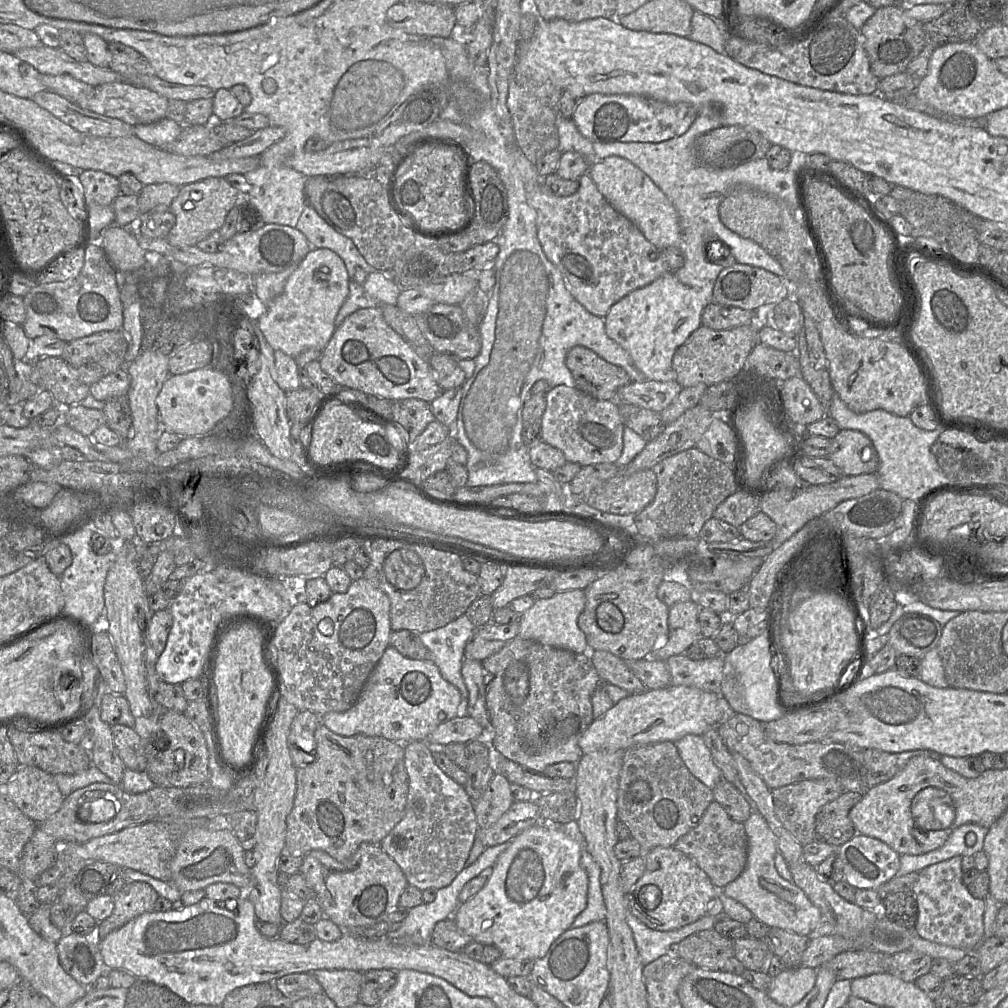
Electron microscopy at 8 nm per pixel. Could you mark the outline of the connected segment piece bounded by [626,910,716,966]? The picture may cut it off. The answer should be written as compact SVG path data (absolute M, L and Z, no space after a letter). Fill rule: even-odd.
M630 910L627 911L626 921L632 930L641 962L645 966L668 954L672 944L682 941L693 933L713 929L716 924L716 916L712 918L708 918L708 916L708 914L705 914L691 924L670 931L659 931L649 928L637 919Z

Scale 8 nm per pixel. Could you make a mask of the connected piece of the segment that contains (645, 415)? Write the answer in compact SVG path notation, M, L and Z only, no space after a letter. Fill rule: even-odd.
M618 403L618 406L624 425L647 442L658 437L663 431L660 413L630 403Z

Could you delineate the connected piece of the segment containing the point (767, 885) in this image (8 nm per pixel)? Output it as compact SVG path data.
M752 811L743 823L747 836L747 863L744 871L722 892L744 905L757 920L770 928L781 928L804 936L811 936L822 922L822 913L793 882L783 879L775 867L778 844L775 834L758 811Z

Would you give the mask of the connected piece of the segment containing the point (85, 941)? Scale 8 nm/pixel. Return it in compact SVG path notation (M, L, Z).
M64 932L57 942L56 948L59 962L66 973L72 976L78 983L90 987L101 975L107 974L113 968L108 968L100 952L100 938L97 935L80 935L73 932Z

